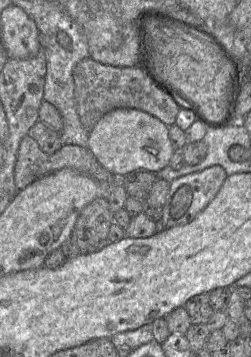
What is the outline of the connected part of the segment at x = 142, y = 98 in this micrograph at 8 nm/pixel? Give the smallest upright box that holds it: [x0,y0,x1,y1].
[73,57,179,133]

